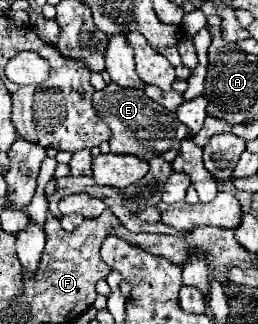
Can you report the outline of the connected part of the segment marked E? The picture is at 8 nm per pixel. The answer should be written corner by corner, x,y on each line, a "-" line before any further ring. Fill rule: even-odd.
109,86
115,90
101,90
93,94
93,106
97,112
105,114
105,122
111,128
111,152
115,154
133,154
143,160
151,160
155,156
173,162
177,156
179,144
183,138
189,138
189,128
177,120
175,112
169,112
161,104
153,102
143,90
137,88
121,88

